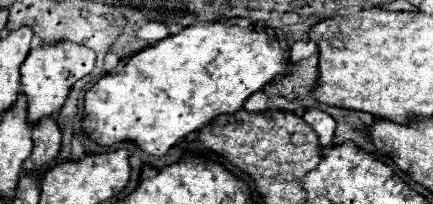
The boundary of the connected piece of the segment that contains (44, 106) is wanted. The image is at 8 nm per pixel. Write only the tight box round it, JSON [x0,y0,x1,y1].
[21,40,95,124]

